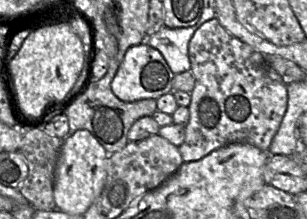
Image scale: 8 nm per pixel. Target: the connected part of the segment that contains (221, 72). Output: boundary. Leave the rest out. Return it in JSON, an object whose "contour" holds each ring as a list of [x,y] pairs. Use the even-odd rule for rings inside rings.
{"contour":[[[213,18],[204,23],[191,38],[189,58],[195,87],[188,106],[190,120],[185,127],[185,141],[179,146],[183,162],[198,161],[232,143],[247,143],[268,152],[287,110],[288,92],[287,84],[268,64],[265,56],[230,34],[217,18]]]}

